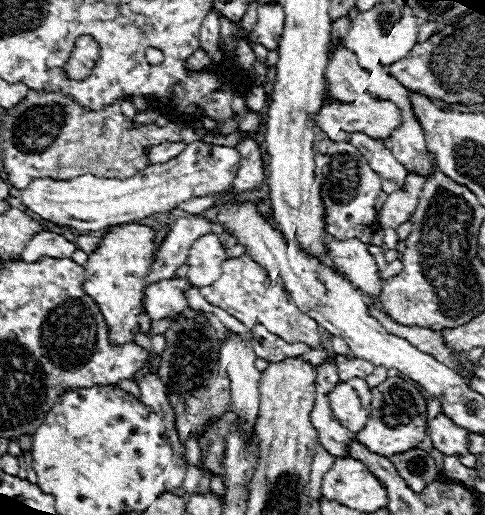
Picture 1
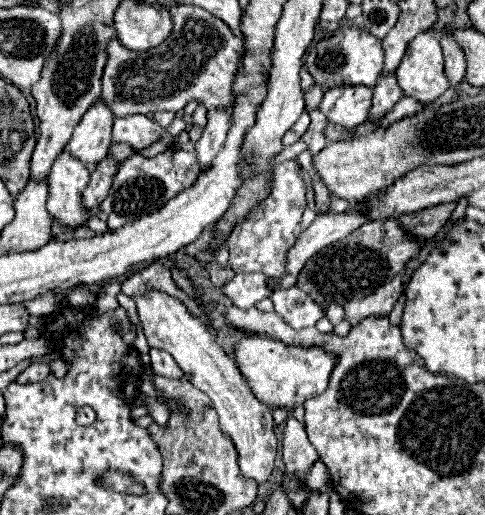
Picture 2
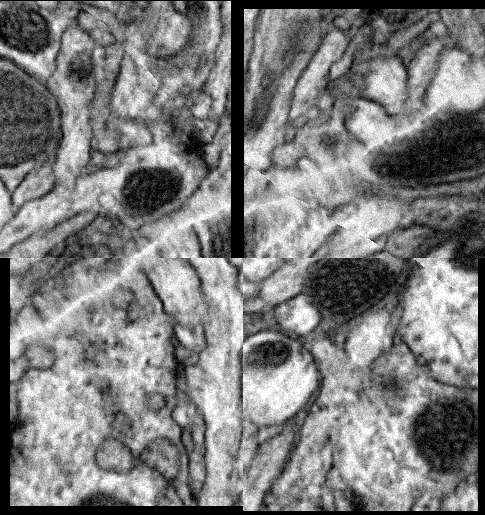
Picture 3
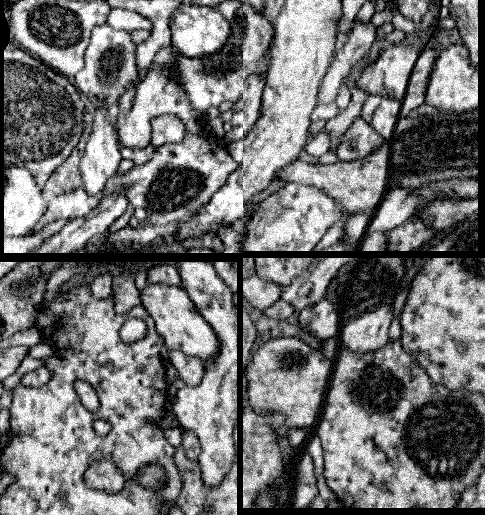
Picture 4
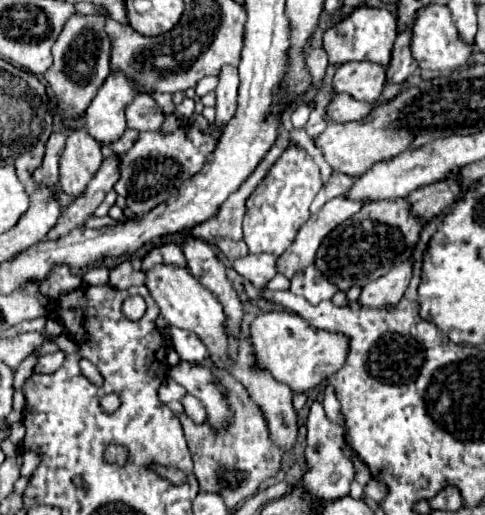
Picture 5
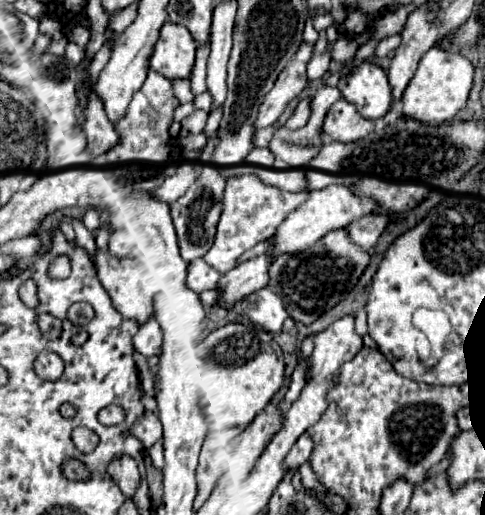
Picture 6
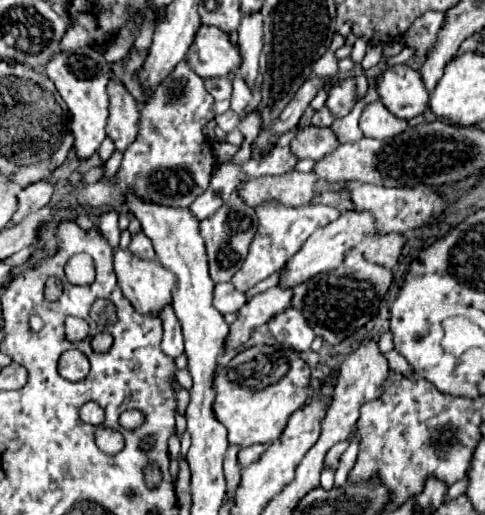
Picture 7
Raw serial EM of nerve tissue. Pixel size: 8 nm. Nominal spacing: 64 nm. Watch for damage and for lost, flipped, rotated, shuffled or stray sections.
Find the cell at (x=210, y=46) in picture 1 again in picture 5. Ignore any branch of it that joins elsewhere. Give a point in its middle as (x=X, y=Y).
(x=50, y=364)

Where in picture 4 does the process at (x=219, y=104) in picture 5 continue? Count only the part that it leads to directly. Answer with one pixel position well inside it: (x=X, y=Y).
(x=251, y=93)

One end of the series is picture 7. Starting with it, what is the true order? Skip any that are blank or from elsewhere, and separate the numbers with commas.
7, 6, 3, 4, 5, 2, 1

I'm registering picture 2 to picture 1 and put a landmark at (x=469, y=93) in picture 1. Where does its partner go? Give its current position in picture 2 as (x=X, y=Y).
(x=12, y=111)

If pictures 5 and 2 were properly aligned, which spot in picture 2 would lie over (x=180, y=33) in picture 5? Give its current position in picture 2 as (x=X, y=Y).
(x=172, y=51)

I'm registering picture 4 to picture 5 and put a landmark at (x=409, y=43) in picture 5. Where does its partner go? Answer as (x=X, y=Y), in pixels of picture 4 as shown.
(x=417, y=79)

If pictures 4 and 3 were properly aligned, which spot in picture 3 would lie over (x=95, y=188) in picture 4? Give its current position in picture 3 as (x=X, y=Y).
(x=66, y=192)

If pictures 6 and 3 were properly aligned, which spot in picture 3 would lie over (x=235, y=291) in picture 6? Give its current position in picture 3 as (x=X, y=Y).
(x=265, y=301)

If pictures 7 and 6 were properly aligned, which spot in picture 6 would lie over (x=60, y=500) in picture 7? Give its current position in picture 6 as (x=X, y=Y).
(x=36, y=499)

